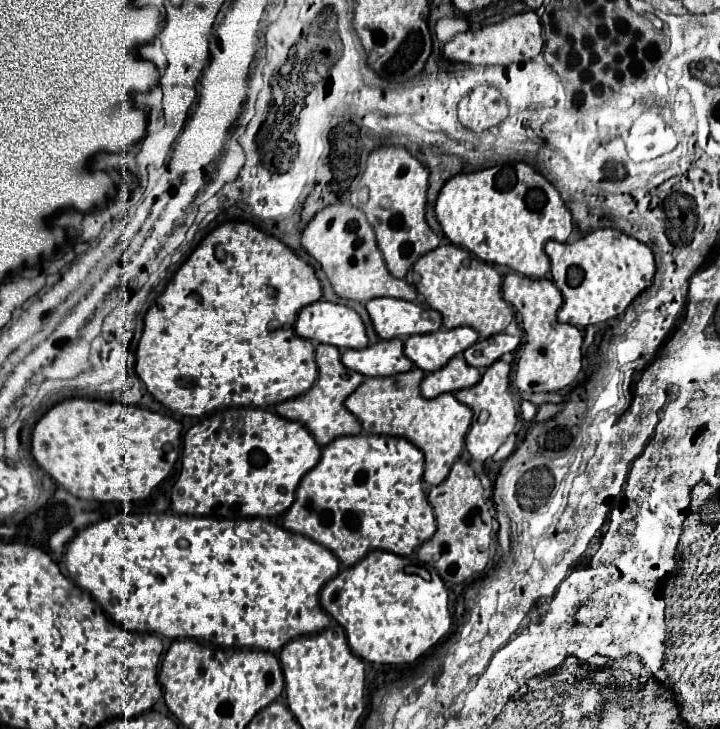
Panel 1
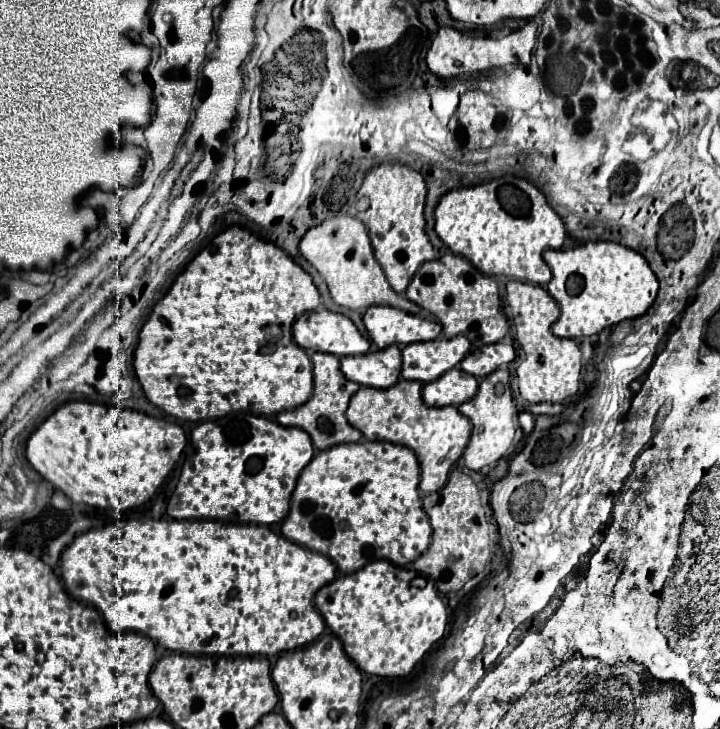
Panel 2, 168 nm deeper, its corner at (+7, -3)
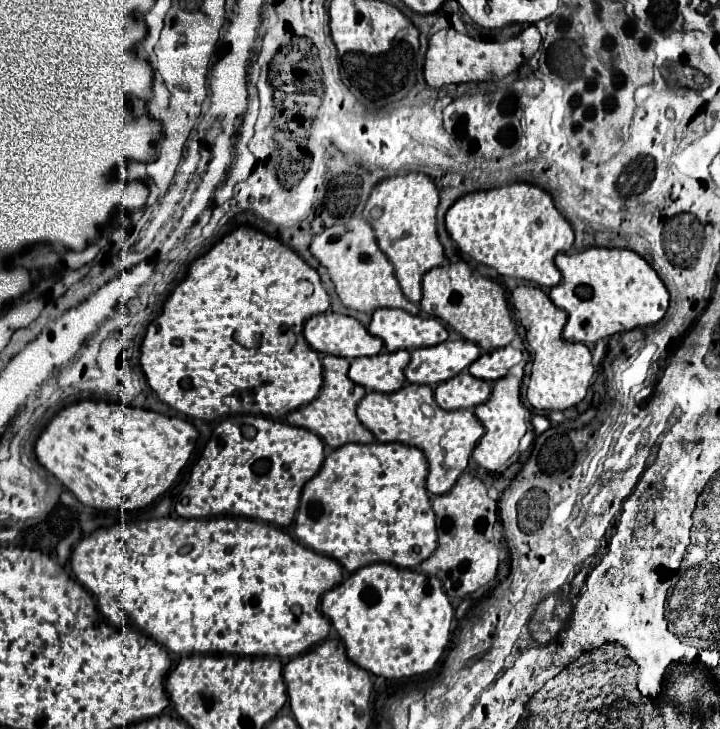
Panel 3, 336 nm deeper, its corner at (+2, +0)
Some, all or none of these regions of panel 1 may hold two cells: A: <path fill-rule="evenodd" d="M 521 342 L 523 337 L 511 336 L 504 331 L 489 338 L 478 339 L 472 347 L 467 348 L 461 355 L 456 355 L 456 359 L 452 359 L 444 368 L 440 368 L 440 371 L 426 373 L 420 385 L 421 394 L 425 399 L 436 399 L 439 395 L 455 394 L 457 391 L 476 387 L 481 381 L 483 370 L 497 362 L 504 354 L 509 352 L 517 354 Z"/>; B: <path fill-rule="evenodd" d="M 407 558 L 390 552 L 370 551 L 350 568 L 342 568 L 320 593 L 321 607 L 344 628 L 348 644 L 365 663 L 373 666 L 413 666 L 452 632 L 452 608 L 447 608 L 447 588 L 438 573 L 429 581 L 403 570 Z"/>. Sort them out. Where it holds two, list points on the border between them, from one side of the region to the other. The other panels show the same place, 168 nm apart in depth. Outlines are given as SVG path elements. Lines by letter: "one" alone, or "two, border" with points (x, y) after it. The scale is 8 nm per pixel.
A: two, border (461, 355), (467, 363), (482, 370)
B: one

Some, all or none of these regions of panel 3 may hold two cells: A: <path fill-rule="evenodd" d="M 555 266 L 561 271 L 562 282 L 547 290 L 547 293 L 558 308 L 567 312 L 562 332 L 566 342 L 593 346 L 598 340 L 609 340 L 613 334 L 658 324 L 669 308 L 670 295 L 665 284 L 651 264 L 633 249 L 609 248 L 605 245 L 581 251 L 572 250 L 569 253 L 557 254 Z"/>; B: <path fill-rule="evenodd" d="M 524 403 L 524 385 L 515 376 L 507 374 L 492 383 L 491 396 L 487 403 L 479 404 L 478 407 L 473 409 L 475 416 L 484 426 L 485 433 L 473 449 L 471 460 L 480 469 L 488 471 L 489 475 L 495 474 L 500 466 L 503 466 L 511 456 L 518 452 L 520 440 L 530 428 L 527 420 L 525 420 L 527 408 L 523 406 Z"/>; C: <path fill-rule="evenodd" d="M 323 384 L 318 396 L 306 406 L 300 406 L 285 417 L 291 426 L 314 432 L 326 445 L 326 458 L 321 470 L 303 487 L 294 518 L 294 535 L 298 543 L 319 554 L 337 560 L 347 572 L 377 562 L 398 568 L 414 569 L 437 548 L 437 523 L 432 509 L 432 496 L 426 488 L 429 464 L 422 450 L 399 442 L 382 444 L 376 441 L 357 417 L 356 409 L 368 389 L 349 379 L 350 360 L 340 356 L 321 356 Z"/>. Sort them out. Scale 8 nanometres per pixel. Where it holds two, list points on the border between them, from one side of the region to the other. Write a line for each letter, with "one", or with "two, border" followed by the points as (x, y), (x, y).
A: one
B: one
C: two, border (375, 441), (366, 443), (349, 442), (329, 450)

